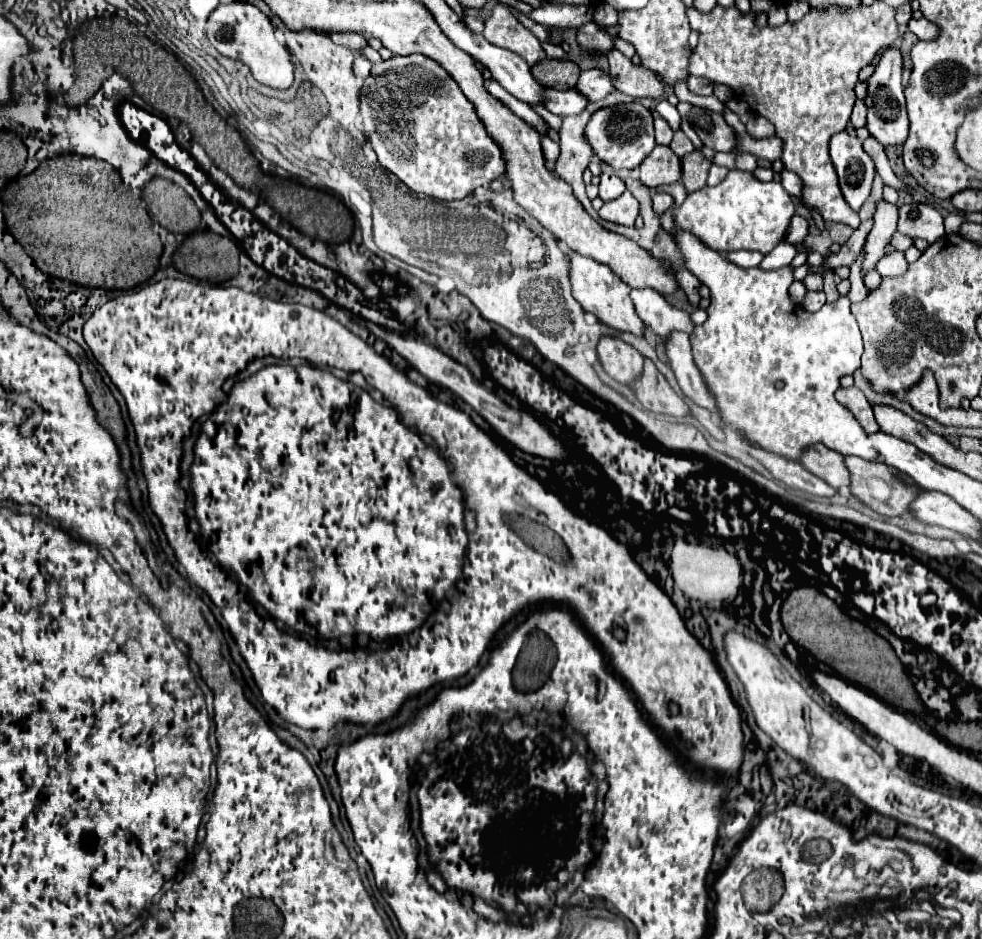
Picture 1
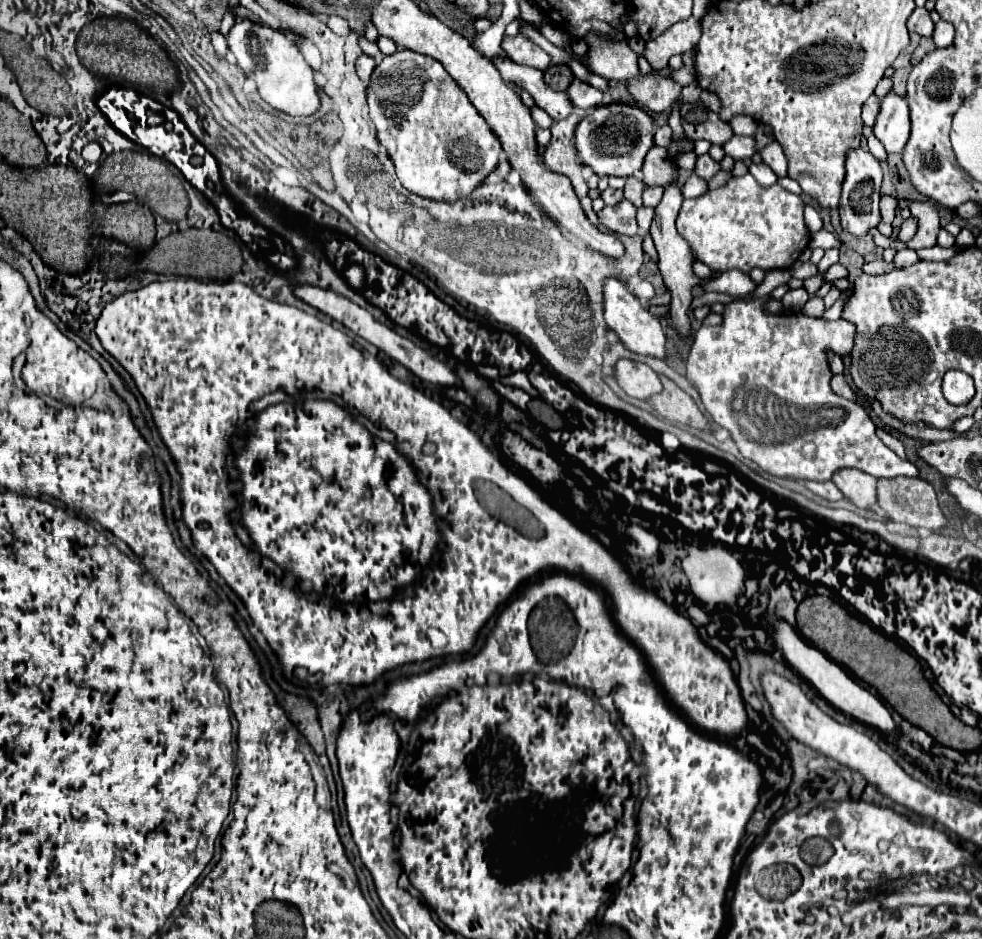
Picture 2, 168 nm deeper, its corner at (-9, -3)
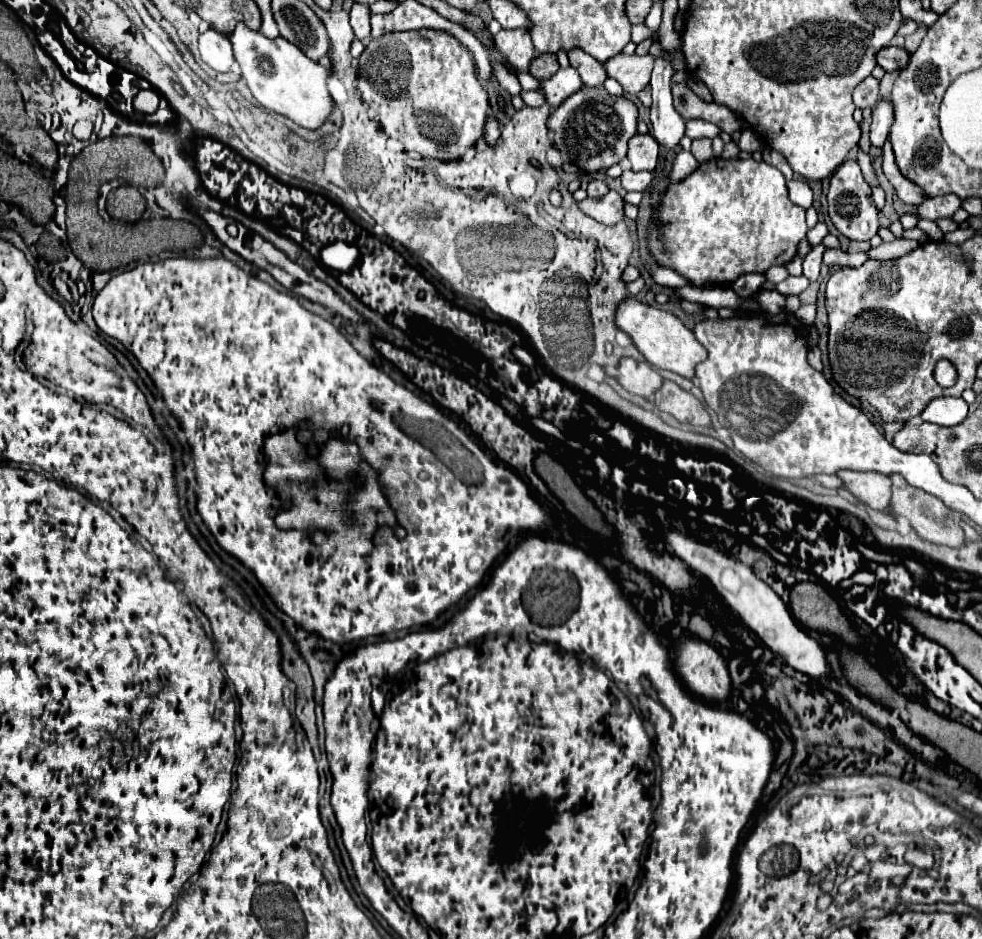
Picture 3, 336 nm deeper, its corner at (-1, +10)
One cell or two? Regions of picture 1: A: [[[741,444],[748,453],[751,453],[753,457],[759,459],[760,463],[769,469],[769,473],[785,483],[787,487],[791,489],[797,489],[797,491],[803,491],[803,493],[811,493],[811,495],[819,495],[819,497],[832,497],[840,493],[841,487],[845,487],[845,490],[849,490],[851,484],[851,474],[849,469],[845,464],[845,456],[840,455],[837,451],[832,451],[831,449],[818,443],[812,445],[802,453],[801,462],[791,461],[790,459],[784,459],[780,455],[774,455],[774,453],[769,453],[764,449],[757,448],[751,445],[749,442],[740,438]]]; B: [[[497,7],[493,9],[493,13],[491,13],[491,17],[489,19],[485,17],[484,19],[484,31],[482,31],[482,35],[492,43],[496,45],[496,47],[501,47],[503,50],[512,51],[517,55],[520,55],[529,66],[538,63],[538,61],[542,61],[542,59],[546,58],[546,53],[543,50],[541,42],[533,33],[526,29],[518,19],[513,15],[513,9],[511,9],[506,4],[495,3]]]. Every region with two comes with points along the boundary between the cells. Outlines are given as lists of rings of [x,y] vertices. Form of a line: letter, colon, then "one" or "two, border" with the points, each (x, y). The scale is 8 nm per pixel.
A: two, border (801, 461), (811, 472), (839, 491)
B: one

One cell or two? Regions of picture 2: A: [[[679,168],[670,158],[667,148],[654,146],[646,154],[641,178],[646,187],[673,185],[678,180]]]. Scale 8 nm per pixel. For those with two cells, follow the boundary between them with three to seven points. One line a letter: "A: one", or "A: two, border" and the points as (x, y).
A: one

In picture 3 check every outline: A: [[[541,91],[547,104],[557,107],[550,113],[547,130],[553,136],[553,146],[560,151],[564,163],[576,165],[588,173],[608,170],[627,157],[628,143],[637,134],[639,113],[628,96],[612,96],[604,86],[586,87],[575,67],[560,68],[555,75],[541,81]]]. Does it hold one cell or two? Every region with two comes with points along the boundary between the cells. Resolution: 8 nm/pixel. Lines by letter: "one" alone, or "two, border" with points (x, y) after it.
A: two, border (585, 86), (581, 86), (572, 92), (557, 107)

